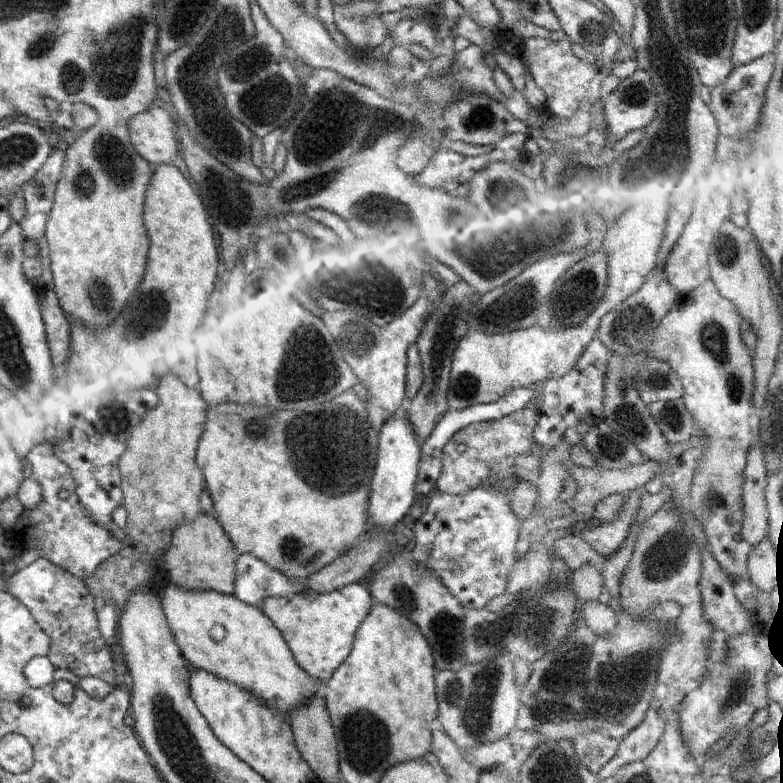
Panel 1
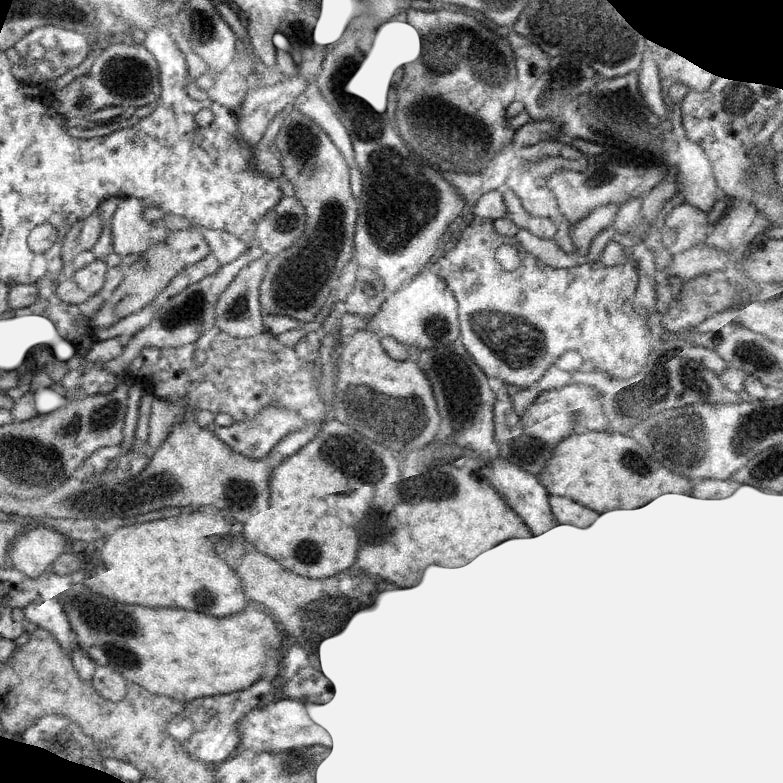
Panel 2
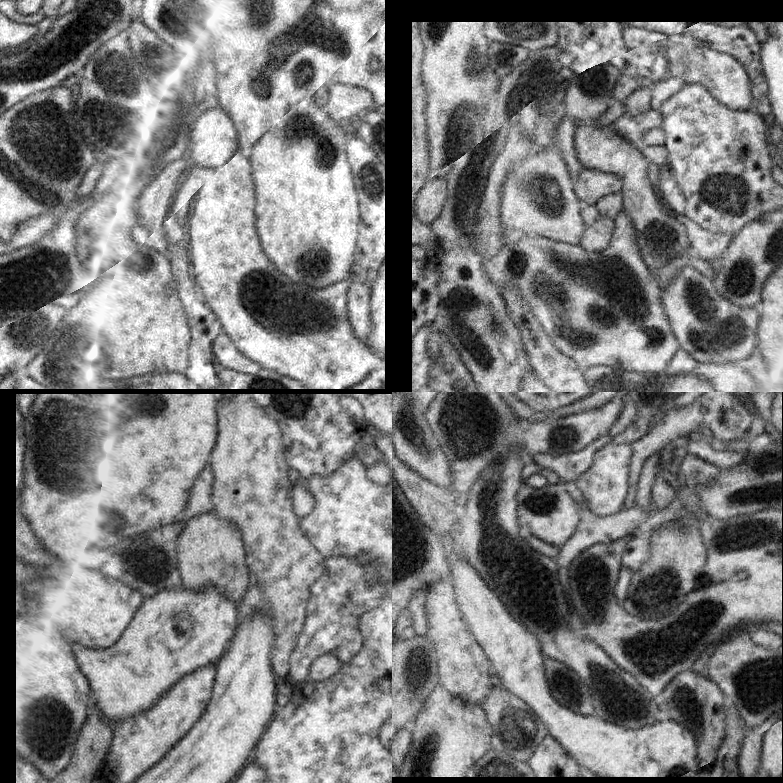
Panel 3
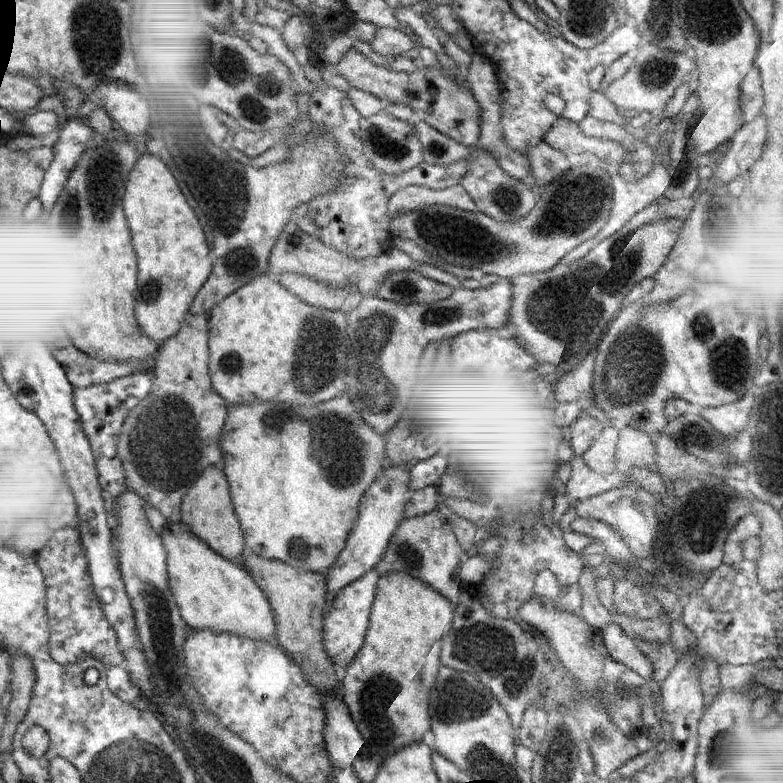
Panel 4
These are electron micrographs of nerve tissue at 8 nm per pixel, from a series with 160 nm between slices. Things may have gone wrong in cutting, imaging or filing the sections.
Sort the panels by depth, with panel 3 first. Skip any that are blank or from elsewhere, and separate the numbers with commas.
3, 1, 4, 2

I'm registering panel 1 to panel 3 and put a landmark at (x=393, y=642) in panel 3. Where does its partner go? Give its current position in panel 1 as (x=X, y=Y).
(x=754, y=242)

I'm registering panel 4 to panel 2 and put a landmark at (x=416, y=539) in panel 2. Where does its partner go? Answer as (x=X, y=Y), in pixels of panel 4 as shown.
(x=279, y=467)

